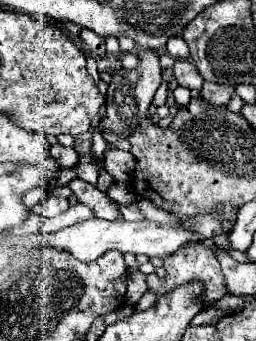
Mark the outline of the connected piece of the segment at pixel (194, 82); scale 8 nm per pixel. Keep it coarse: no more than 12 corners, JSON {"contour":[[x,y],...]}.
{"contour":[[184,59],[174,63],[174,79],[188,89],[204,83],[198,69]]}

